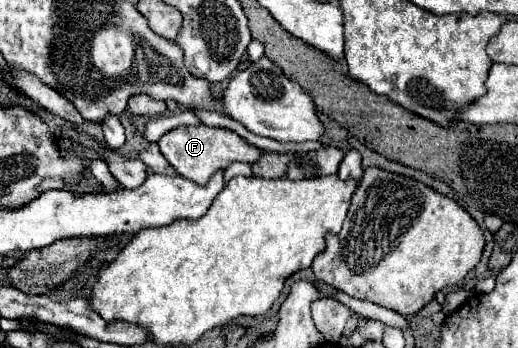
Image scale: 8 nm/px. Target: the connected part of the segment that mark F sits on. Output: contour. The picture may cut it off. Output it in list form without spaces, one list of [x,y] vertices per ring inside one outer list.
[[[205,124],[197,126],[179,126],[163,134],[157,142],[161,154],[167,158],[167,162],[177,170],[177,174],[197,182],[207,184],[209,176],[217,172],[217,168],[227,168],[231,162],[253,162],[259,156],[259,148],[245,142],[239,134],[225,128],[211,128]]]

